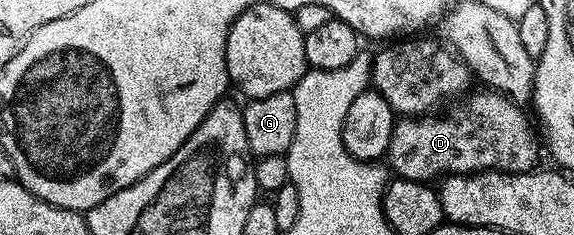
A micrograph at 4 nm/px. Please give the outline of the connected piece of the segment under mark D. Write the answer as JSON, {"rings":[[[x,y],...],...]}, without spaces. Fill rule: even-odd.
{"rings":[[[492,88],[480,89],[474,89],[464,100],[450,105],[449,114],[402,117],[393,128],[387,155],[388,169],[396,177],[426,184],[450,174],[479,174],[482,170],[522,174],[534,169],[541,150],[537,147],[539,134],[531,118],[529,123],[528,116],[521,111],[524,109],[512,98],[506,98]]]}

